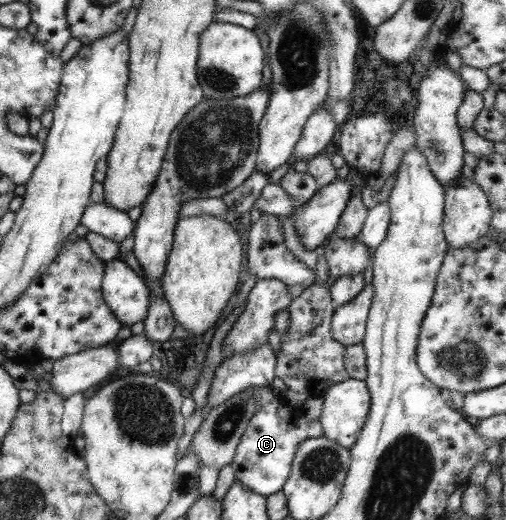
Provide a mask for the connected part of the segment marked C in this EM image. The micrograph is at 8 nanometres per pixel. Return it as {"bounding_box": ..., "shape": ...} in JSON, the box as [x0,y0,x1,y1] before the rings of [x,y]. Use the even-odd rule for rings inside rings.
{"bounding_box":[230,386,323,497],"shape":[[[270,386],[253,388],[259,408],[249,418],[249,424],[237,444],[230,466],[233,468],[235,481],[239,481],[246,489],[257,495],[268,497],[282,491],[297,445],[304,439],[323,436],[323,430],[318,418],[307,420],[301,407],[290,409],[285,404],[284,398],[276,398],[273,395]]]}

